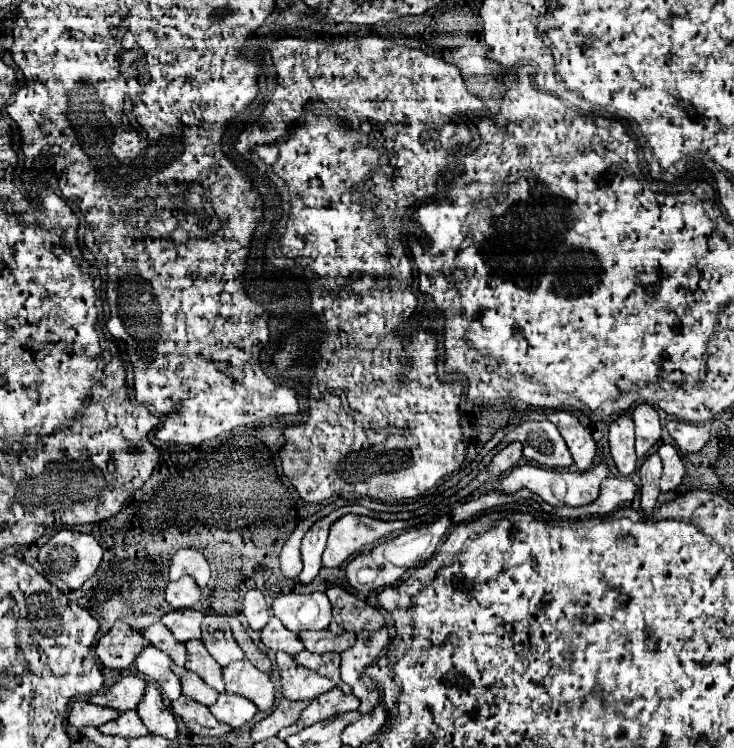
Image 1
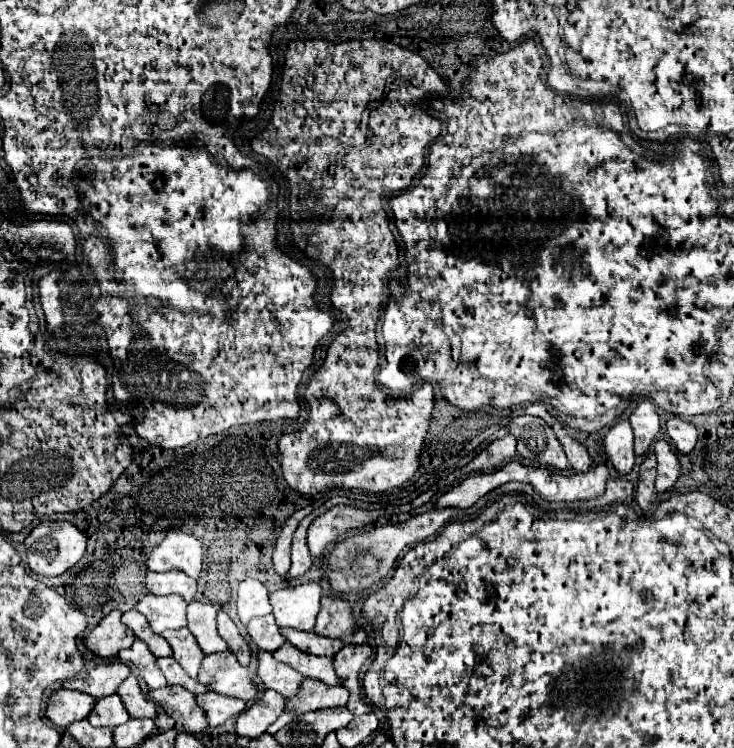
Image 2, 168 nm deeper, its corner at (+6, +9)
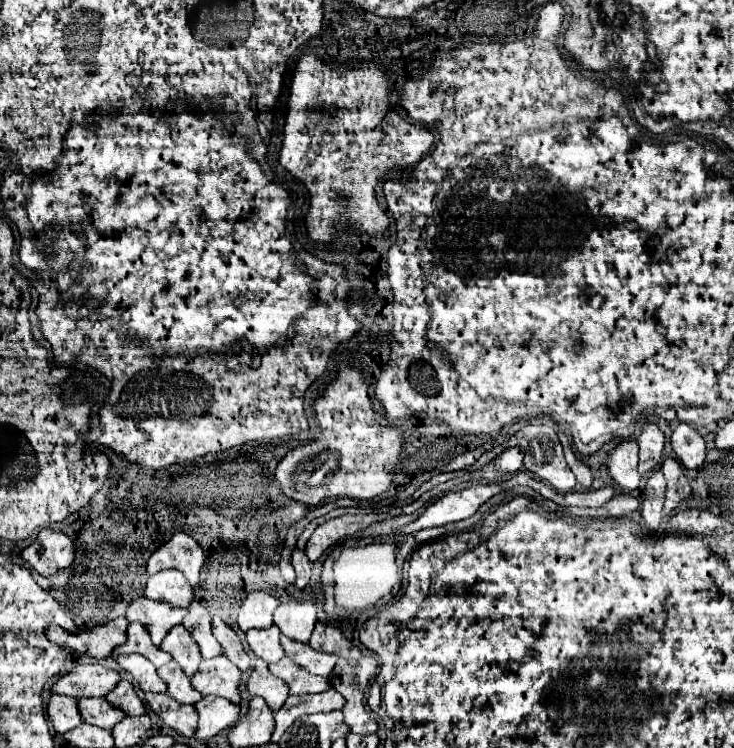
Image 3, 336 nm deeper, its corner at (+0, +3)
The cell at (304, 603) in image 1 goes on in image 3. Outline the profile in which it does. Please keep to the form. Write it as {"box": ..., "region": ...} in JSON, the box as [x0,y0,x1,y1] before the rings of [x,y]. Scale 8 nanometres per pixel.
{"box":[273,601,317,643],"region":[[[315,601],[281,603],[273,613],[273,621],[279,627],[281,635],[291,637],[293,641],[307,643],[317,621]]]}

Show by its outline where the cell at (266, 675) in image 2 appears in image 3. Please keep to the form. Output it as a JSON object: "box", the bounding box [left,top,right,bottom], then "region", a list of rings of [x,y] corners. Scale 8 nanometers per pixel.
{"box":[245,659,289,711],"region":[[[261,659],[255,661],[255,667],[253,667],[249,679],[245,681],[245,687],[247,687],[249,695],[263,697],[273,711],[281,709],[281,705],[289,697],[287,685],[279,677],[273,677],[267,669],[267,663]]]}

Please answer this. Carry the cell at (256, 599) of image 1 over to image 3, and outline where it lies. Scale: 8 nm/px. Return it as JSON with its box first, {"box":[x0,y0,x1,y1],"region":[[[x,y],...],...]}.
{"box":[237,591,279,631],"region":[[[263,591],[249,593],[245,603],[241,605],[241,611],[237,615],[237,625],[241,631],[249,631],[253,627],[265,629],[273,625],[273,611],[277,609],[279,601]]]}

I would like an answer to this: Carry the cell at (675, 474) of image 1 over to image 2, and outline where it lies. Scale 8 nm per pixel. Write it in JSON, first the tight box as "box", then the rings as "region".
{"box":[653,441,681,491],"region":[[[655,441],[653,451],[657,455],[657,479],[655,479],[655,489],[657,491],[667,491],[673,487],[673,483],[679,477],[681,465],[677,459],[677,453],[671,449],[669,443],[665,441]]]}

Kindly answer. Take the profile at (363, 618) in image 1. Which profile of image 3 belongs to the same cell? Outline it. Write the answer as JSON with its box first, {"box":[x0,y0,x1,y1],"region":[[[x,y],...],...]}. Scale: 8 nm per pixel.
{"box":[309,623,361,659],"region":[[[329,623],[315,625],[309,645],[321,653],[333,653],[333,655],[339,655],[345,659],[361,657],[361,651],[349,639],[345,639],[345,635],[335,625],[329,625]]]}

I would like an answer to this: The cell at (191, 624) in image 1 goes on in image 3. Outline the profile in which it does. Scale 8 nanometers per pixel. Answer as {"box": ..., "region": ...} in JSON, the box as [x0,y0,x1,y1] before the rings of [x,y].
{"box":[127,597,187,645],"region":[[[137,597],[129,607],[127,607],[127,621],[137,621],[145,625],[149,631],[149,637],[153,645],[161,645],[163,637],[169,633],[171,627],[179,625],[185,617],[187,609],[169,609],[167,603],[151,601],[147,597]]]}

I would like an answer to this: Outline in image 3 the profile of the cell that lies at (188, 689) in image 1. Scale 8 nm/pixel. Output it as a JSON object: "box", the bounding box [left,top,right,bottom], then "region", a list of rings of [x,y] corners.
{"box":[157,661,203,705],"region":[[[175,661],[159,667],[157,673],[159,673],[159,677],[167,683],[167,693],[169,693],[175,701],[193,705],[193,703],[197,703],[197,701],[203,697],[199,691],[193,689],[189,677],[181,671],[181,667],[179,667]]]}

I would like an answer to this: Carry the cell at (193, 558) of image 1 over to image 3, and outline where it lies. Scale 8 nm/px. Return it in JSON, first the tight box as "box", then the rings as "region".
{"box":[147,533,205,587],"region":[[[175,533],[159,549],[155,549],[147,561],[147,573],[153,575],[163,569],[181,571],[187,581],[195,587],[199,581],[201,567],[205,563],[205,551],[187,533]]]}

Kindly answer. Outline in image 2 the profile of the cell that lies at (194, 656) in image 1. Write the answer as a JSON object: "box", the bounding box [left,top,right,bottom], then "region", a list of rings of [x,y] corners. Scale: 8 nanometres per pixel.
{"box":[161,627,205,679],"region":[[[187,627],[183,629],[175,629],[175,631],[163,631],[161,633],[171,649],[173,649],[173,657],[177,659],[177,663],[191,675],[197,679],[199,675],[199,667],[201,667],[201,661],[205,657],[205,653],[201,651],[201,647],[195,643],[195,637],[191,635],[191,631]]]}

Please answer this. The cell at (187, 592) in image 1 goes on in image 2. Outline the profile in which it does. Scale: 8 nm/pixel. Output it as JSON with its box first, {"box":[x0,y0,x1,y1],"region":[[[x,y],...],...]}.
{"box":[147,571,197,601],"region":[[[167,571],[167,573],[149,573],[147,575],[147,589],[153,595],[171,595],[177,593],[185,601],[193,601],[197,583],[195,579],[187,577],[183,571]]]}

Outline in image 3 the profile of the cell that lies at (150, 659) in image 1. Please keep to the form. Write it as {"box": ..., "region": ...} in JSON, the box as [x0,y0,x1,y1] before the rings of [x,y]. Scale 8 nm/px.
{"box":[117,653,165,693],"region":[[[131,653],[131,655],[119,655],[117,663],[129,671],[133,675],[133,679],[137,681],[141,691],[151,691],[151,693],[165,693],[165,683],[161,681],[161,677],[157,675],[155,667],[151,661],[147,661],[145,657],[141,657],[139,653]]]}

